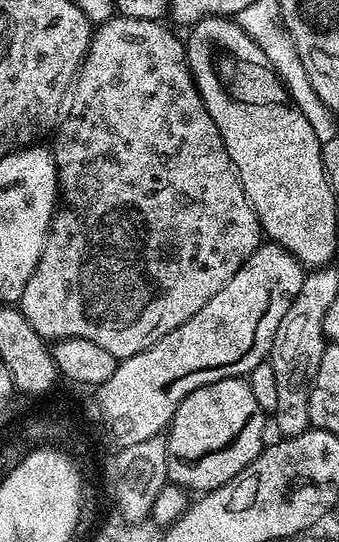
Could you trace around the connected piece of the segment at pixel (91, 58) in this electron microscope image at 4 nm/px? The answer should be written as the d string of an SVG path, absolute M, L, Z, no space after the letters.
M111 16L91 33L90 47L82 61L82 69L74 80L64 117L53 135L52 153L58 169L58 192L66 210L59 209L50 221L50 236L47 238L40 260L28 280L20 299L22 315L36 328L43 340L83 338L96 344L113 358L124 359L136 356L156 344L168 332L180 328L184 320L192 320L232 276L252 256L252 252L263 241L262 226L258 223L252 204L246 199L244 188L238 179L236 168L224 148L224 140L204 108L204 100L194 83L190 65L186 59L186 47L181 37L177 38L161 21L136 20Z

